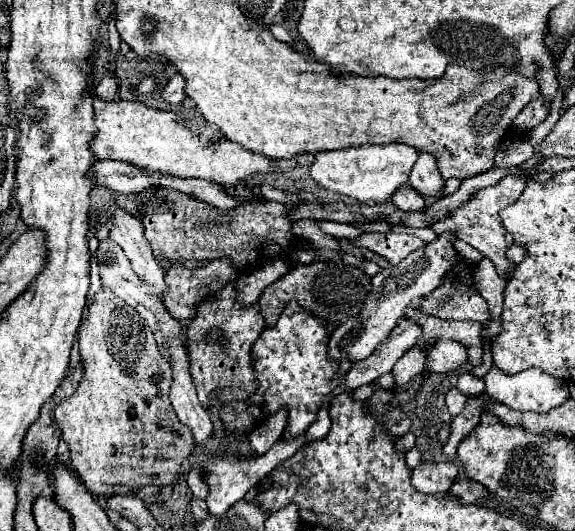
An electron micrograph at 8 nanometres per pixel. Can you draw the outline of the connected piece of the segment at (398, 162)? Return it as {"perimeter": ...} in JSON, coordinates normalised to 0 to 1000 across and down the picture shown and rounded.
{"perimeter":[[[704,269],[628,273],[586,284],[558,284],[541,311],[541,333],[579,363],[593,363],[624,382],[677,382],[683,363],[711,337],[711,322],[725,303],[725,281]]]}

